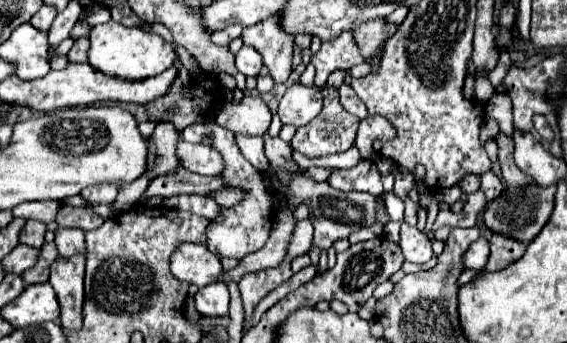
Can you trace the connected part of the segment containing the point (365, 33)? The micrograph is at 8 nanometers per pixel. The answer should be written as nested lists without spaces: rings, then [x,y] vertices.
[[[373,19],[357,25],[353,29],[353,39],[365,57],[365,63],[371,63],[371,71],[379,71],[379,59],[385,51],[385,43],[389,37],[393,37],[397,31],[395,23],[387,23],[385,19]]]

